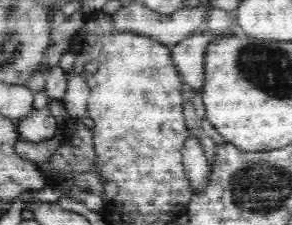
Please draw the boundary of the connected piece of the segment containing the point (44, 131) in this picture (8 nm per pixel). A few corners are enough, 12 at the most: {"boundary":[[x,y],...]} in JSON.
{"boundary":[[52,107],[21,119],[23,141],[51,138],[60,127]]}

